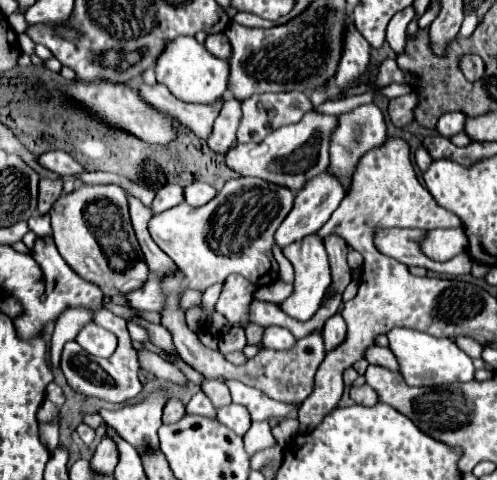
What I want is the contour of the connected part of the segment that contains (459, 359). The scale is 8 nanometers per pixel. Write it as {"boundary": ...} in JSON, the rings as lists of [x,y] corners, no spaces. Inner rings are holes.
{"boundary":[[[394,328],[392,332],[388,332],[388,340],[390,350],[398,358],[400,374],[410,386],[440,386],[452,382],[470,382],[474,378],[472,358],[464,350],[460,350],[458,344],[450,338],[436,338],[410,328]]]}

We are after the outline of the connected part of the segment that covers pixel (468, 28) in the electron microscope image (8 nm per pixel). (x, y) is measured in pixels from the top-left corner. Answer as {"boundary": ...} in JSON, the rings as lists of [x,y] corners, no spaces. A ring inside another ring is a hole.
{"boundary":[[[468,14],[468,16],[464,16],[464,20],[459,30],[459,36],[469,37],[474,32],[477,24],[478,17],[476,14]]]}

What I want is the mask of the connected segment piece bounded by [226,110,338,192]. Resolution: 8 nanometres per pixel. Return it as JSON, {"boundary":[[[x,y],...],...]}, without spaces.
{"boundary":[[[310,110],[300,122],[288,124],[268,134],[260,144],[238,144],[226,154],[226,164],[240,176],[256,176],[274,184],[282,184],[292,192],[304,188],[308,180],[322,174],[330,164],[330,136],[338,126],[338,116]]]}

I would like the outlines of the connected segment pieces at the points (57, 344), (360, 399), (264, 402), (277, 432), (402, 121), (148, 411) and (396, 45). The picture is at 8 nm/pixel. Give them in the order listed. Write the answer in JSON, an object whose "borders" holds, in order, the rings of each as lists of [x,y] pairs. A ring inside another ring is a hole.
{"borders":[[[[70,310],[62,316],[62,320],[56,322],[56,328],[54,328],[54,334],[52,334],[52,344],[50,344],[50,364],[54,368],[58,368],[58,362],[60,362],[60,352],[62,352],[62,346],[68,342],[68,340],[74,340],[78,336],[78,332],[90,322],[90,316],[84,312],[84,310]]],[[[364,384],[364,386],[360,386],[360,388],[352,386],[352,390],[350,390],[350,398],[352,398],[356,404],[364,404],[364,406],[374,406],[374,404],[380,402],[376,390],[370,388],[368,384]]],[[[228,380],[226,386],[234,394],[234,402],[248,408],[252,420],[272,420],[272,418],[286,418],[300,410],[300,404],[284,404],[264,396],[264,392],[244,386],[244,382]]],[[[286,418],[280,424],[274,424],[272,434],[278,444],[286,444],[288,440],[292,440],[298,434],[298,418]]],[[[412,90],[410,94],[406,96],[400,96],[400,98],[394,98],[390,100],[390,106],[388,106],[388,114],[390,114],[390,120],[394,126],[402,128],[410,122],[414,122],[414,116],[412,112],[416,110],[416,104],[418,104],[420,96],[416,96],[416,90]]],[[[158,388],[144,400],[128,404],[122,410],[100,410],[100,416],[120,434],[120,438],[130,442],[140,452],[144,446],[158,446],[158,428],[162,426],[162,408],[166,402],[168,390]]],[[[408,6],[400,12],[396,12],[396,16],[392,16],[390,24],[388,24],[388,44],[390,48],[398,54],[404,52],[406,48],[406,26],[408,22],[414,18],[414,6]]]]}

